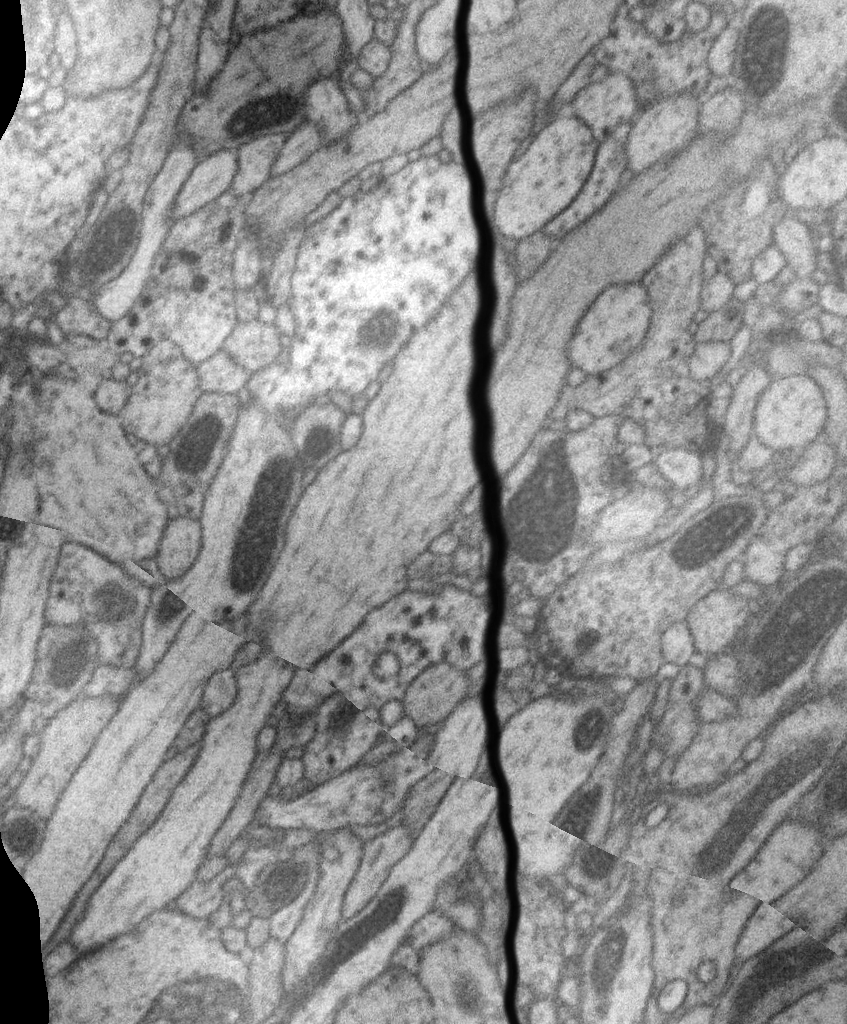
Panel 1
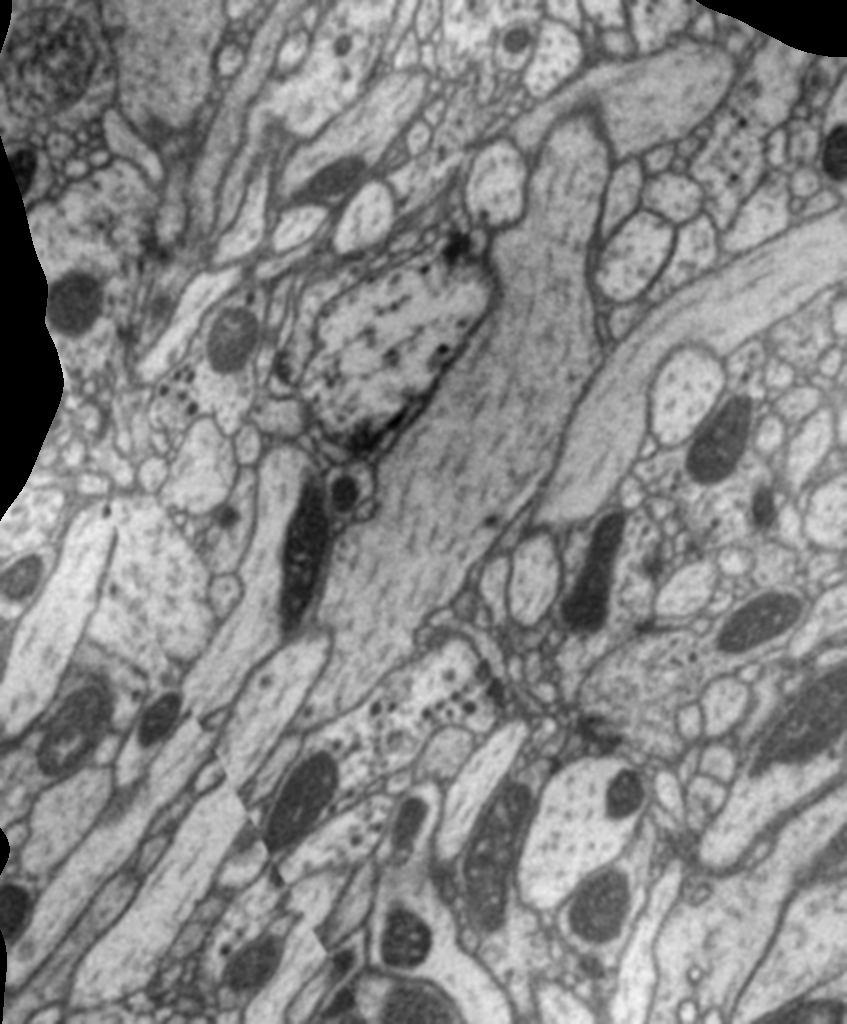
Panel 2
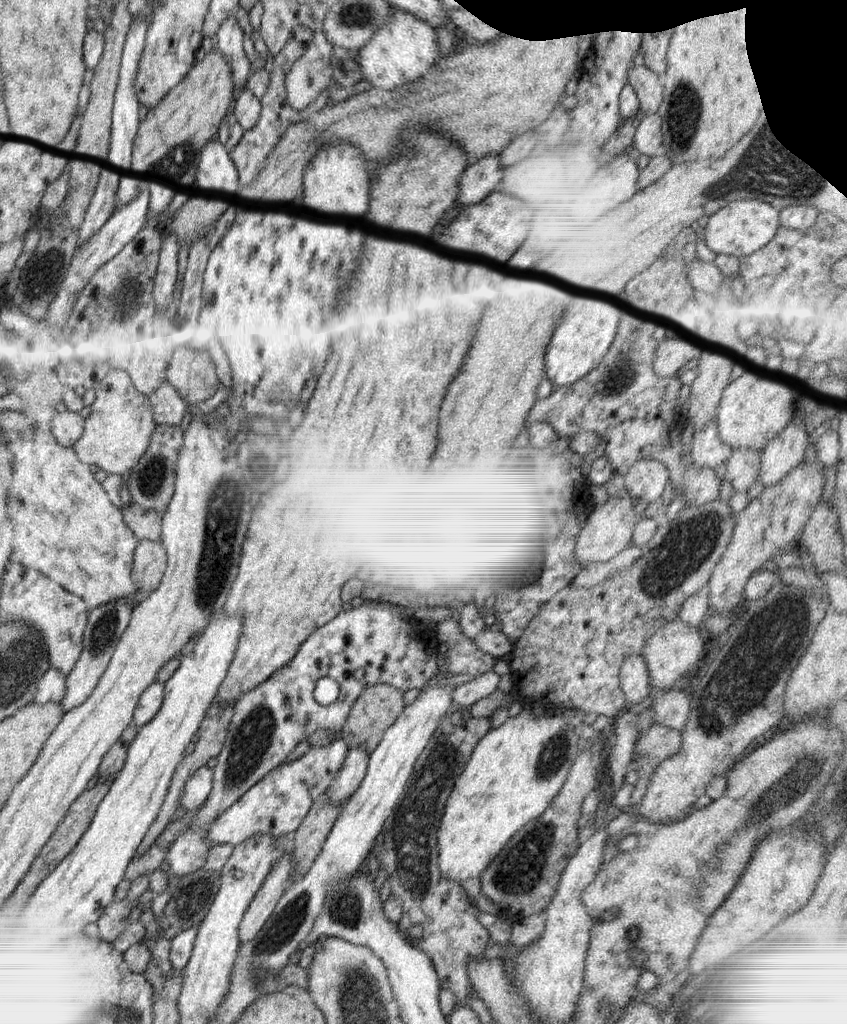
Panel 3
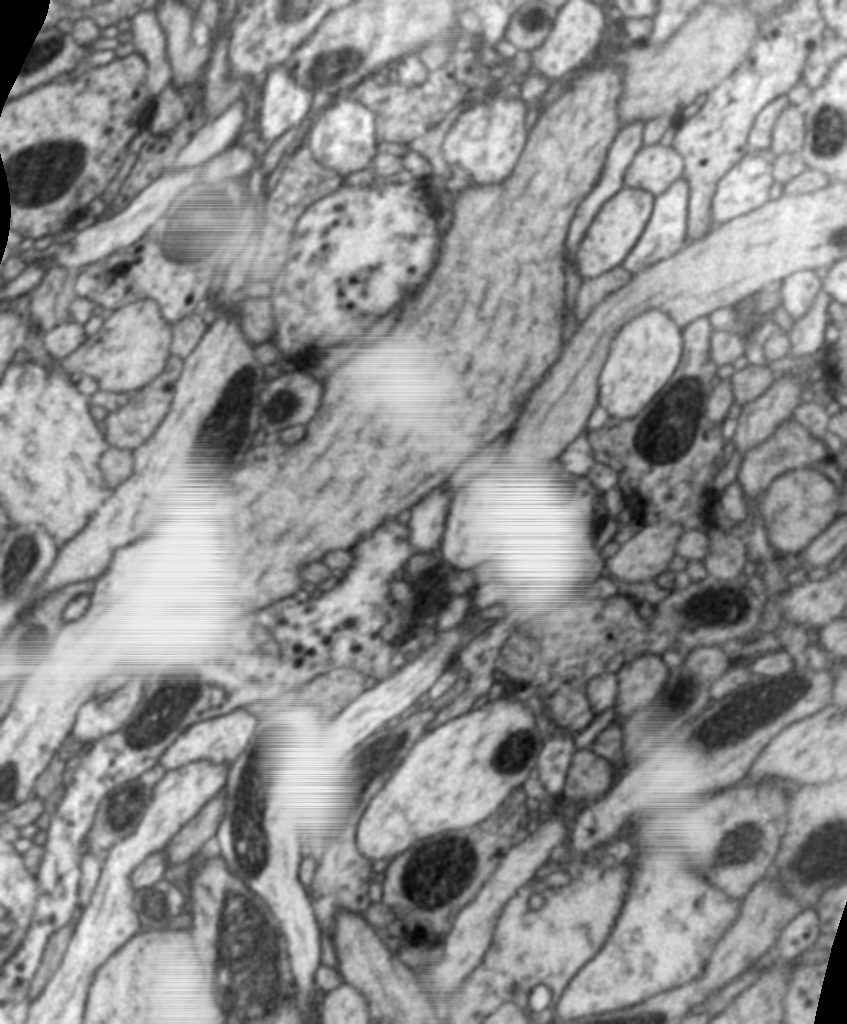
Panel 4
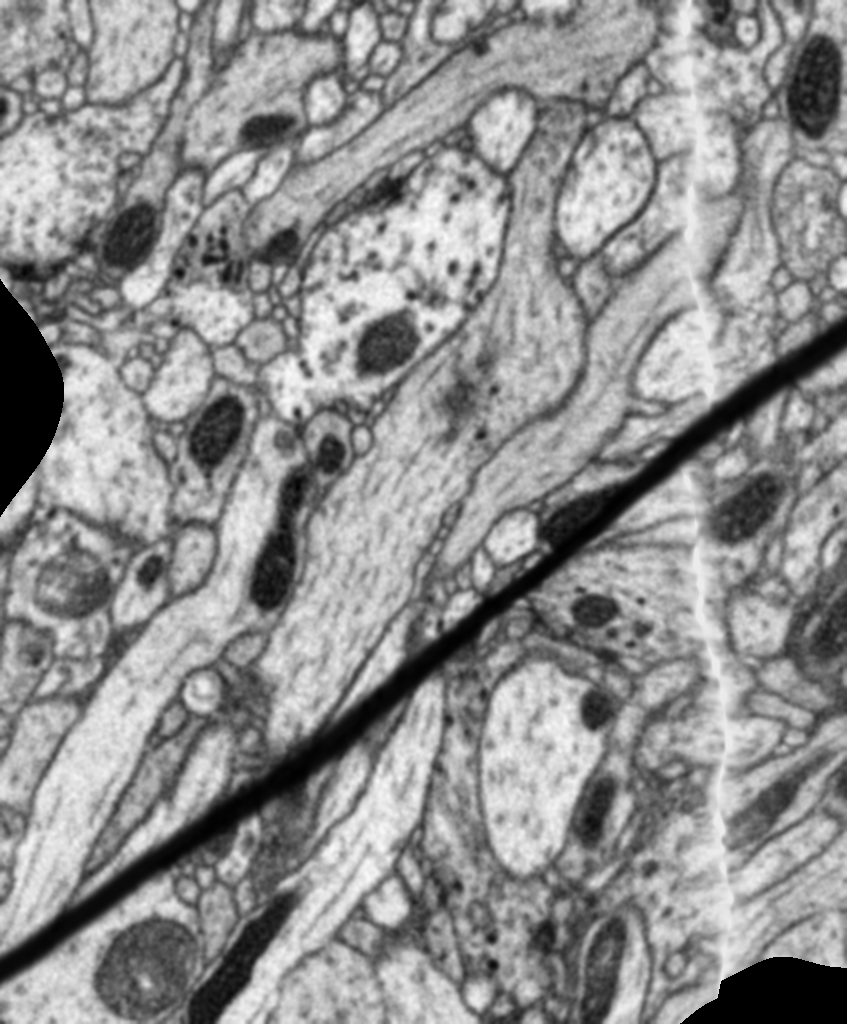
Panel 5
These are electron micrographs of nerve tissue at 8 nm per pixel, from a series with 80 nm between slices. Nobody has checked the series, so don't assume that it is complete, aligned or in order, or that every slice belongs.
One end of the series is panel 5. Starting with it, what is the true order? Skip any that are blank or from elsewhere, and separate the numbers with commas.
5, 1, 3, 2, 4

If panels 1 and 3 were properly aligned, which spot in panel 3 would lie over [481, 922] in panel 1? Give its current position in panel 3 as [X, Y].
[375, 938]

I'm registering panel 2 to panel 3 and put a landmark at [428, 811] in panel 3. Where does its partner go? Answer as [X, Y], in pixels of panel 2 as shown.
[503, 854]

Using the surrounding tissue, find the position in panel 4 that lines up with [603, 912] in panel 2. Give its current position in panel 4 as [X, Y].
[441, 877]

